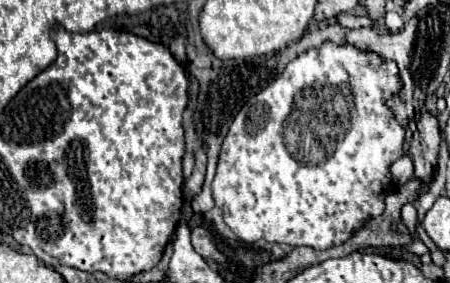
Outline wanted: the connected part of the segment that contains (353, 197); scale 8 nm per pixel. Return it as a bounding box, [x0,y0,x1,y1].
[213,42,405,250]

